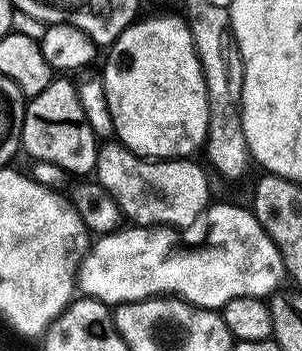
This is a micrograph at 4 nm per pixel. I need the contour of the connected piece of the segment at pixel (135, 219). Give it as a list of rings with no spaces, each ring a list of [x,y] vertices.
[[[107,141],[100,146],[95,162],[94,178],[117,201],[120,212],[127,215],[132,224],[147,228],[191,227],[202,220],[203,212],[209,206],[211,183],[207,180],[208,172],[195,164],[194,158],[169,159],[166,161],[152,161],[142,155],[134,155],[127,147],[118,141]]]

